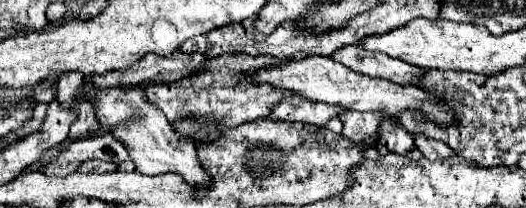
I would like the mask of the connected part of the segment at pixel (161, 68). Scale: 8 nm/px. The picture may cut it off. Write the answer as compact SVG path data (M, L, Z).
M173 52L167 58L157 54L147 54L145 58L137 60L133 66L125 70L105 72L101 76L87 76L85 80L91 82L97 90L107 90L113 86L139 86L145 82L175 82L189 74L199 74L204 69L206 57L197 52Z

